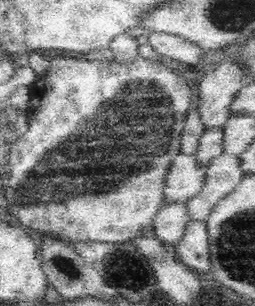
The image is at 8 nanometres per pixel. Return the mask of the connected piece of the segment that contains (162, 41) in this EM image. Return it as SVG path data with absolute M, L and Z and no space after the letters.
M163 32L151 33L148 36L148 44L151 44L164 59L177 60L193 68L196 68L197 62L201 62L201 58L206 54L197 44Z

